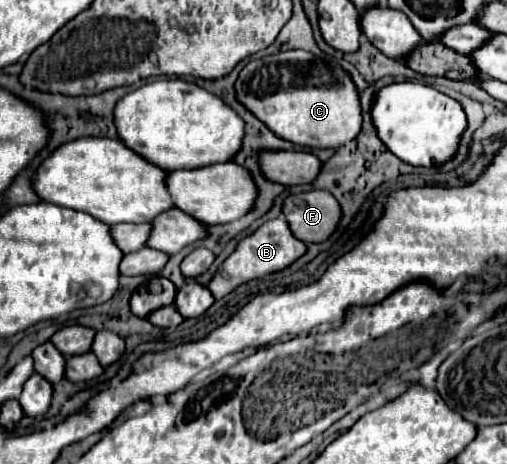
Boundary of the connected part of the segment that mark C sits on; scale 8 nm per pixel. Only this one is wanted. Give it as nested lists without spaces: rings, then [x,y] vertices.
[[[292,49],[250,61],[236,81],[236,97],[278,137],[310,147],[338,149],[356,139],[362,127],[358,89],[350,73],[336,61],[326,61],[310,51]]]

